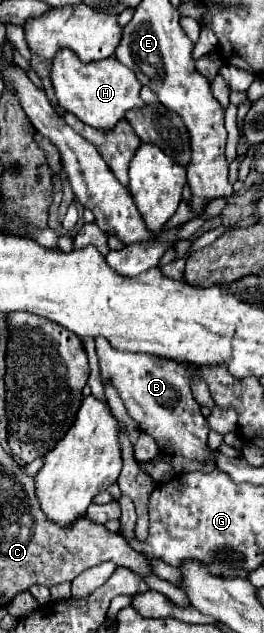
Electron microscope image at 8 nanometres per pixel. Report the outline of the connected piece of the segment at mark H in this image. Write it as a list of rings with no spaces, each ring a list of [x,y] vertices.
[[[61,49],[51,67],[51,81],[55,87],[55,95],[59,105],[65,111],[71,111],[83,123],[95,129],[115,129],[115,125],[125,119],[125,113],[131,109],[145,107],[141,99],[141,83],[137,81],[135,73],[123,67],[117,57],[107,57],[95,63],[83,63],[79,57],[67,49]]]

